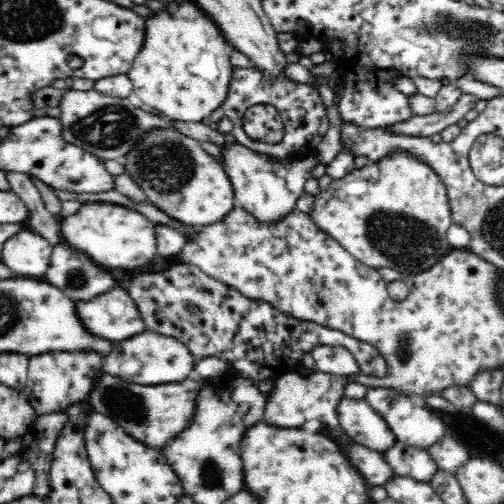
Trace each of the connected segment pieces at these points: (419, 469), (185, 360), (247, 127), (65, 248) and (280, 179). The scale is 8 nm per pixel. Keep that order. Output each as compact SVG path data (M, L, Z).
M398 440L383 452L383 457L397 476L408 476L418 482L429 483L439 471L427 449Z
M146 329L134 338L114 342L112 354L103 358L101 372L124 378L126 382L144 386L180 382L193 377L196 358L180 340Z
M254 105L245 113L243 128L250 138L268 144L282 142L284 124L279 112L272 105Z
M66 242L56 244L51 254L50 267L46 270L44 280L64 291L72 300L90 300L108 292L116 283L112 274L89 259L84 251L70 246Z
M229 141L221 146L221 152L224 157L224 161L221 164L225 168L233 186L234 206L248 211L250 215L254 216L254 218L258 219L261 223L274 224L282 220L289 212L296 210L296 200L298 200L302 192L304 192L304 184L306 184L310 178L310 168L319 163L318 157L316 157L316 151L295 157L287 163L272 163L264 153L258 155L256 151L253 151L243 144L230 143Z

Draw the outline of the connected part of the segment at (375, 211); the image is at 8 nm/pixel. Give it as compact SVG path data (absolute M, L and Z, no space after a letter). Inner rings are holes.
M395 150L382 160L368 162L366 166L334 179L324 192L314 195L314 206L309 215L320 230L339 242L354 259L371 268L393 268L402 278L414 278L454 250L447 239L447 230L453 223L447 188L436 171L406 151Z

